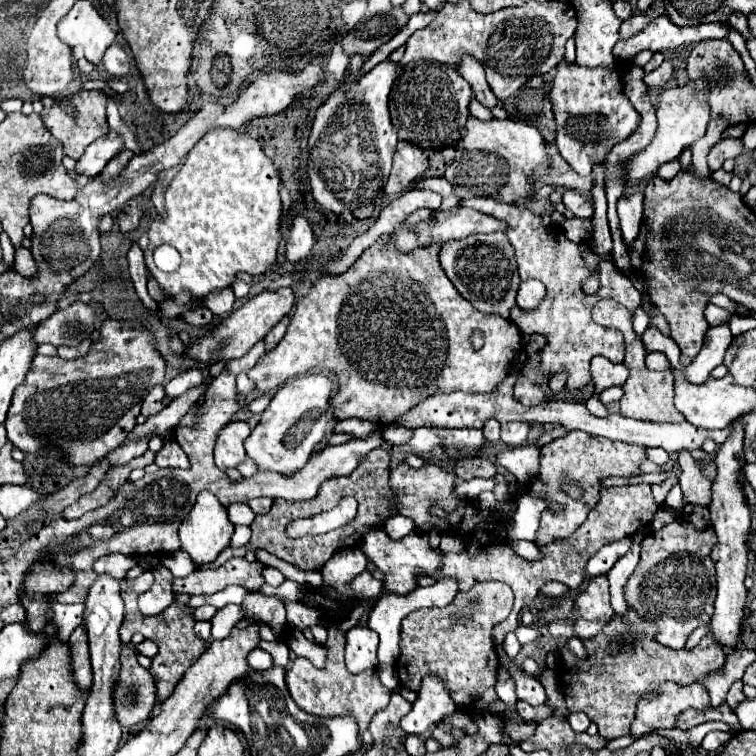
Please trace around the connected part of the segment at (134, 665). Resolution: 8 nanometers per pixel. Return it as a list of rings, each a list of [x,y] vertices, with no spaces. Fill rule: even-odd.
[[[127,644],[121,646],[119,682],[113,688],[113,706],[117,722],[123,728],[139,726],[149,720],[157,702],[157,686],[149,670],[137,662],[137,654]]]

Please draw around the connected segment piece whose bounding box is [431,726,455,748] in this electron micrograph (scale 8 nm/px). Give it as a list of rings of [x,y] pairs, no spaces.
[[[435,726],[435,730],[433,730],[433,734],[431,734],[433,738],[437,738],[439,742],[441,742],[441,746],[445,748],[445,746],[451,746],[453,742],[455,742],[455,736],[447,730],[447,728],[443,728],[443,726]]]

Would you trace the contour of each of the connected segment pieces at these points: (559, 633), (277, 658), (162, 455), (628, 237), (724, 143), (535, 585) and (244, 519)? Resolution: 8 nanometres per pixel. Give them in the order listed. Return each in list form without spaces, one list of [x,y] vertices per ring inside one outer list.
[[[633,610],[625,616],[613,616],[607,626],[589,640],[583,640],[589,656],[587,660],[577,660],[573,654],[565,652],[563,646],[573,638],[571,620],[553,620],[549,622],[551,636],[557,640],[557,668],[561,678],[561,688],[565,694],[565,704],[569,712],[585,712],[591,722],[599,726],[599,734],[607,740],[629,734],[629,726],[635,718],[637,700],[657,688],[659,682],[677,682],[681,686],[693,684],[697,678],[723,668],[725,652],[707,634],[699,646],[693,650],[671,650],[653,640],[657,626],[653,622],[641,620]]]
[[[259,640],[259,648],[267,650],[273,656],[273,664],[277,664],[277,666],[287,666],[289,664],[289,648],[287,648],[285,642]]]
[[[175,440],[165,442],[163,450],[157,452],[155,464],[161,468],[189,468],[189,458]]]
[[[633,192],[633,194],[623,196],[617,202],[617,210],[619,210],[619,218],[621,218],[623,238],[627,244],[631,244],[633,238],[637,238],[639,226],[643,220],[643,194]]]
[[[725,138],[725,140],[721,140],[719,146],[715,146],[715,148],[709,152],[709,156],[707,156],[707,160],[709,160],[709,170],[711,170],[711,172],[719,170],[725,160],[739,156],[741,150],[743,150],[743,144],[741,144],[739,138],[729,138],[729,140]]]
[[[627,484],[627,486],[611,486],[601,490],[601,498],[597,502],[597,508],[593,508],[593,512],[589,512],[587,520],[573,532],[573,536],[563,538],[563,540],[555,540],[553,544],[547,544],[541,548],[543,552],[543,560],[541,562],[529,562],[521,556],[517,556],[509,544],[487,544],[483,546],[477,554],[467,554],[467,552],[441,552],[439,548],[435,550],[441,556],[441,568],[437,568],[437,572],[429,572],[425,576],[435,578],[437,582],[443,578],[453,578],[461,591],[469,591],[473,584],[484,580],[495,580],[505,582],[513,588],[515,594],[515,606],[511,610],[511,614],[507,616],[505,622],[499,622],[493,628],[493,640],[497,646],[503,644],[503,638],[507,632],[515,630],[519,624],[519,612],[523,606],[527,606],[537,592],[541,590],[541,586],[545,586],[547,582],[561,582],[569,588],[577,588],[583,582],[585,576],[585,564],[587,560],[605,544],[623,540],[625,536],[635,534],[639,528],[647,526],[655,512],[657,512],[659,504],[655,502],[653,494],[651,494],[651,486],[649,484]]]
[[[231,504],[229,508],[227,508],[227,512],[229,512],[229,520],[237,526],[237,524],[245,524],[245,526],[249,526],[251,522],[253,522],[253,518],[255,518],[255,512],[247,506],[247,504]]]

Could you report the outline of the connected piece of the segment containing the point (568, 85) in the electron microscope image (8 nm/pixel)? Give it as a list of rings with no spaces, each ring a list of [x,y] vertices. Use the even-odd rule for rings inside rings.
[[[565,60],[557,64],[557,74],[549,92],[557,122],[555,144],[559,154],[581,176],[589,176],[595,164],[603,164],[609,148],[621,140],[627,140],[627,136],[631,136],[641,122],[639,112],[635,112],[633,104],[627,100],[629,96],[625,96],[623,76],[629,66],[631,62],[627,60],[617,62],[613,68],[581,68],[579,64],[569,64]]]

